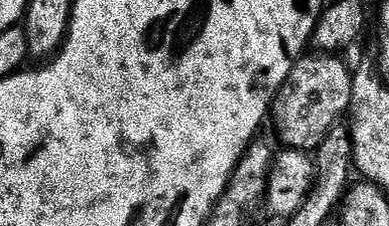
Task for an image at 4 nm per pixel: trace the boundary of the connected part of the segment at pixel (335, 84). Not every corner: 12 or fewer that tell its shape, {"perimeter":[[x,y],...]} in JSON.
{"perimeter":[[301,58],[272,103],[287,149],[316,151],[351,111],[354,70]]}

